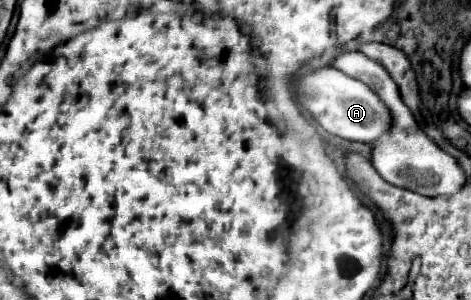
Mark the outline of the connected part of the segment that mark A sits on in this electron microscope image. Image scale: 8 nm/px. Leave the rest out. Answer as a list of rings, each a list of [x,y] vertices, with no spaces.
[[[325,66],[307,72],[297,84],[297,98],[303,108],[311,112],[311,116],[329,132],[345,140],[371,144],[391,128],[391,116],[379,96],[363,82],[349,78],[347,74]]]

